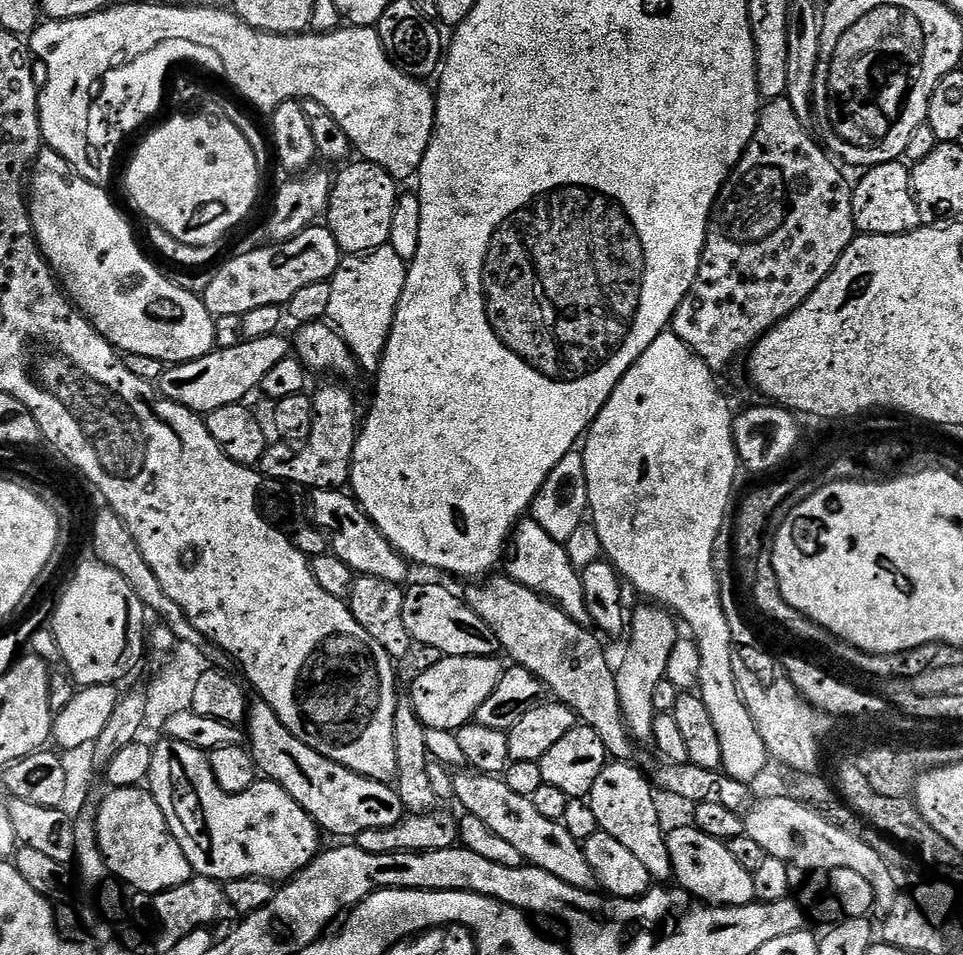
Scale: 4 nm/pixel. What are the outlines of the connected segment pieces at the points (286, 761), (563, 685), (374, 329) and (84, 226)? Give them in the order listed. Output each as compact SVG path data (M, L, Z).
M253 699L246 713L246 744L250 749L259 775L273 780L310 818L317 828L340 838L354 838L362 830L382 830L403 820L406 811L402 798L391 783L366 778L306 746L274 714L265 700Z
M495 576L485 579L481 588L470 589L466 603L494 630L501 649L508 651L513 665L534 673L559 703L566 704L587 727L596 731L609 757L615 761L633 761L636 744L622 712L615 669L591 629L570 618L554 601L512 580L511 576Z
M384 245L372 252L345 257L329 281L331 290L327 317L350 346L361 369L374 370L380 365L397 304L401 300L402 290L405 289L407 265L407 261L398 257L392 247Z
M47 146L41 147L40 153L36 155L36 163L30 169L30 187L26 192L28 202L28 213L32 219L32 235L36 237L40 252L48 259L48 264L52 271L56 273L65 293L70 297L73 304L77 305L81 312L87 316L89 322L116 347L121 353L146 354L146 358L158 358L164 365L185 364L191 360L202 358L207 352L213 351L217 347L216 340L216 320L206 310L203 299L192 292L187 292L180 284L175 284L172 280L167 280L150 261L144 257L142 249L136 245L136 240L132 237L132 228L128 225L128 220L116 209L114 201L108 197L107 187L100 187L82 178L72 163L66 158L62 158L55 150Z

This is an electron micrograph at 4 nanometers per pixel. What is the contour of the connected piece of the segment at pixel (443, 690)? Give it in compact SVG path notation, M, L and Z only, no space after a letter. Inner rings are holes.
M446 656L440 659L438 666L430 666L426 674L416 676L413 679L410 701L425 728L455 732L463 724L469 723L482 706L482 702L486 702L486 698L490 698L490 694L494 694L498 686L502 675L502 667L500 668L498 661L496 656Z

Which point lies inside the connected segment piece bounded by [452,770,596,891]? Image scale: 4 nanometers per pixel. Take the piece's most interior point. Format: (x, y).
(544, 843)

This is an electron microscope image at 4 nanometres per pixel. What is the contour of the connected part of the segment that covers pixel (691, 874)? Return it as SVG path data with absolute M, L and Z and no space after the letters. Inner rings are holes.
M691 826L667 833L670 858L673 860L674 880L679 887L693 893L707 886L711 880L724 880L723 907L746 906L757 899L755 878L728 849L725 841L706 834L701 828Z

